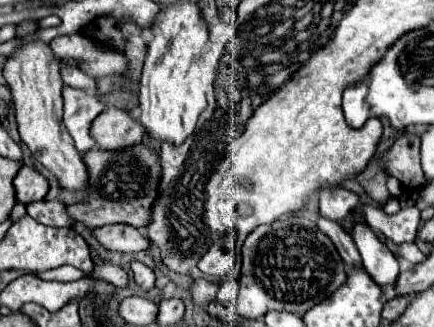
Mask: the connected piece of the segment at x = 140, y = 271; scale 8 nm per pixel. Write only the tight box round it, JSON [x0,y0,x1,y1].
[132,264,154,290]

